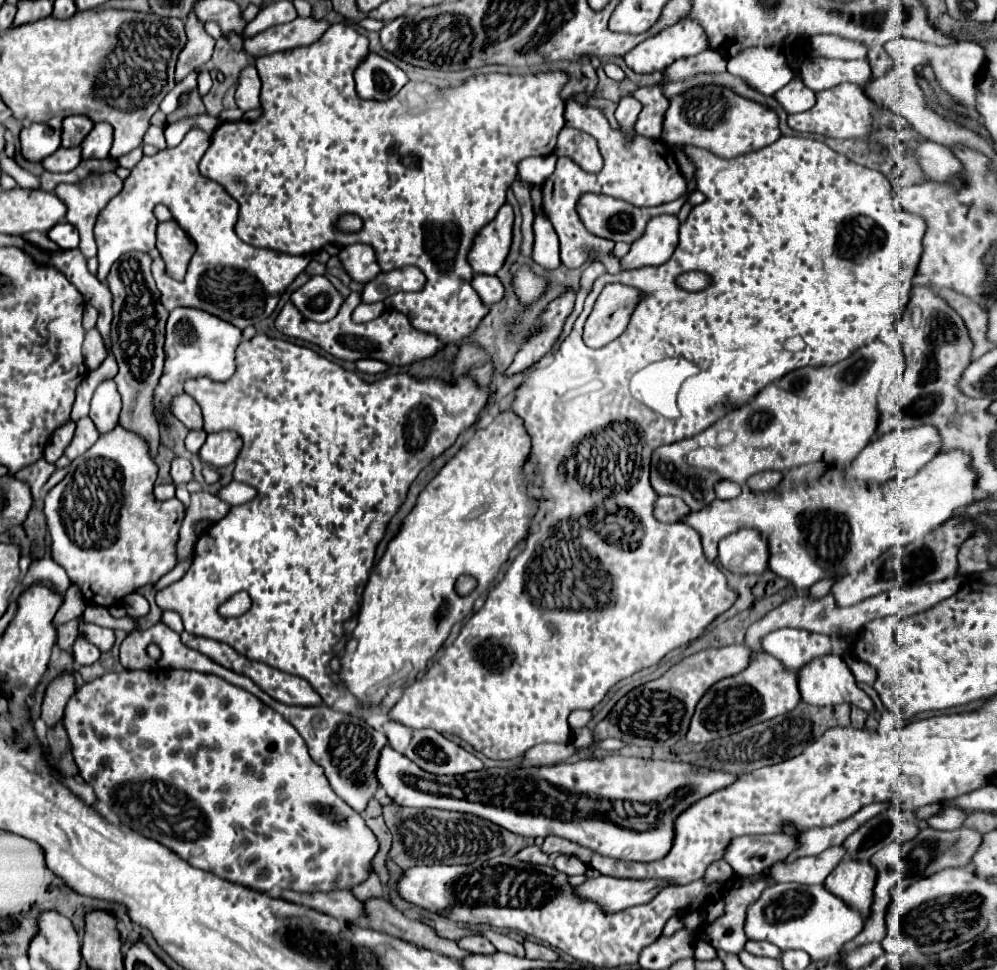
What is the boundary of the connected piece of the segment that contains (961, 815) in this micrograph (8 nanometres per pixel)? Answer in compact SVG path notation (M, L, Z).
M943 808L939 810L935 816L927 818L927 826L929 828L937 828L937 830L957 830L963 820L965 820L965 812L963 810L957 810L957 808Z

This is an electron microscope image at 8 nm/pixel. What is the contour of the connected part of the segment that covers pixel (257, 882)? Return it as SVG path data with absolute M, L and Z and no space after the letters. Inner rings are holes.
M123 670L123 672L111 672L105 674L93 682L83 684L81 688L75 690L73 698L69 698L63 714L63 726L67 730L69 742L71 742L71 754L75 758L75 764L79 768L79 776L93 786L97 800L111 804L111 808L119 814L121 822L129 826L131 830L139 832L145 838L157 840L159 844L167 846L173 850L177 856L181 856L185 862L189 862L195 868L203 868L207 872L217 874L223 880L243 884L247 888L259 888L259 892L269 892L269 890L297 890L297 892L329 892L335 888L351 888L359 882L363 882L371 870L371 860L377 854L377 838L373 832L367 828L365 820L351 808L347 806L329 786L323 770L311 760L307 746L303 738L297 734L293 726L285 718L281 718L273 708L267 708L261 700L257 700L253 694L245 692L243 688L237 688L229 682L225 682L219 676L211 674L201 674L193 670ZM153 782L163 782L169 790L169 796L173 802L185 804L181 812L163 812L159 804L145 794L145 786ZM193 818L193 836L185 834L191 824L187 822Z

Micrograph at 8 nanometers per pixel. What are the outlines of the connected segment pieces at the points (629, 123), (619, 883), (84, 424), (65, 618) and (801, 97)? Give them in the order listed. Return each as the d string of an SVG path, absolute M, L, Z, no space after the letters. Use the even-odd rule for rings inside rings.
M629 94L623 96L623 98L619 100L617 112L615 112L615 118L617 118L619 124L621 124L621 130L631 132L633 126L635 126L635 120L637 120L637 116L639 116L639 112L641 112L641 102L635 100L635 98L629 96Z
M599 876L575 886L575 894L581 900L595 902L605 914L613 914L647 904L659 892L659 886L663 886L661 880L623 880Z
M81 418L81 420L77 422L73 440L71 440L71 444L67 446L67 450L65 450L65 456L67 456L69 460L75 460L75 458L81 456L83 452L87 452L97 438L99 438L99 432L95 430L95 424L91 422L91 418Z
M71 582L70 587L64 593L64 602L61 604L61 608L57 610L57 614L55 614L55 624L65 624L65 622L69 622L73 618L83 616L85 606L87 606L87 602L81 596L81 590L77 590L77 584Z
M793 80L785 88L781 88L775 98L781 102L781 106L787 110L787 114L797 114L811 110L815 104L815 92L805 88L799 80Z

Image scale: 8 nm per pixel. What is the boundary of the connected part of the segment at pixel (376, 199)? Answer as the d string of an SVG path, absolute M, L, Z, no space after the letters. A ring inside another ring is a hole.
M347 22L347 24L333 24L321 40L317 40L315 44L311 44L307 48L295 48L289 52L277 52L277 54L259 58L255 62L255 66L257 66L257 72L261 78L261 96L259 96L261 110L263 110L261 116L253 122L247 122L247 120L223 122L211 136L211 146L199 162L199 172L205 178L221 184L225 188L225 192L237 200L239 220L237 220L235 230L237 230L237 236L251 246L269 248L269 250L277 250L277 252L285 252L285 254L315 254L329 242L337 242L339 246L363 242L363 244L373 246L373 250L377 254L377 262L383 272L403 268L409 264L417 266L427 278L423 290L409 292L409 294L393 294L385 300L385 306L403 312L415 328L419 328L423 332L437 334L443 344L453 344L453 342L469 336L489 310L485 304L481 304L481 298L477 298L477 292L469 284L473 278L473 270L467 262L467 252L473 244L473 238L485 224L489 224L495 218L497 210L505 204L507 190L519 178L517 162L521 162L529 156L549 156L555 150L557 134L565 126L565 118L563 118L565 100L559 94L561 94L563 86L569 82L569 74L563 70L539 72L539 74L479 74L479 76L467 78L461 86L453 86L453 88L437 88L427 82L409 82L393 98L389 98L385 102L373 102L373 100L361 100L357 96L355 80L353 80L355 66L359 62L363 62L363 58L369 52L367 46L369 46L369 40L363 34L359 34L351 22ZM335 208L337 208L337 212L341 212L341 216L357 214L363 220L363 228L359 232L337 230Z

